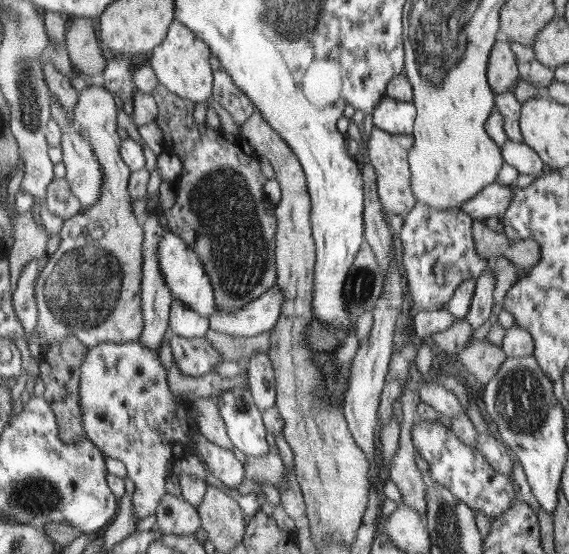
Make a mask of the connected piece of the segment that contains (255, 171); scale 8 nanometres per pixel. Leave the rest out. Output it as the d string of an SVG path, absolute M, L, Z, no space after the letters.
M159 82L151 95L157 104L158 112L154 121L162 129L165 152L177 156L182 162L182 172L176 178L176 202L164 212L166 228L181 236L200 256L212 280L217 307L222 311L236 311L273 289L277 283L277 219L274 212L264 206L262 188L267 178L260 172L261 162L258 162L253 147L242 136L208 130L204 124L200 128L200 124L196 124L192 118L194 104L190 99L182 100Z

